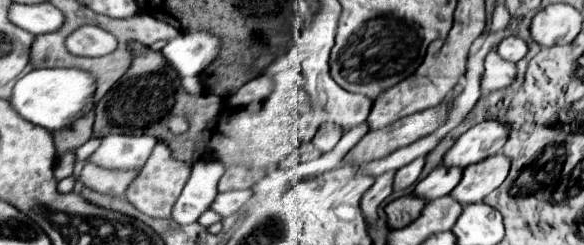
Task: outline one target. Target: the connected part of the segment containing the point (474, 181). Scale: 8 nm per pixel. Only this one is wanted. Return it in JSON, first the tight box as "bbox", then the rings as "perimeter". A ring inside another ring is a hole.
{"bbox":[451,153,511,205],"perimeter":[[[497,153],[479,163],[473,163],[463,169],[463,179],[453,189],[451,195],[459,199],[459,203],[463,205],[479,203],[505,181],[505,177],[509,175],[509,169],[511,169],[511,159],[503,153]]]}

